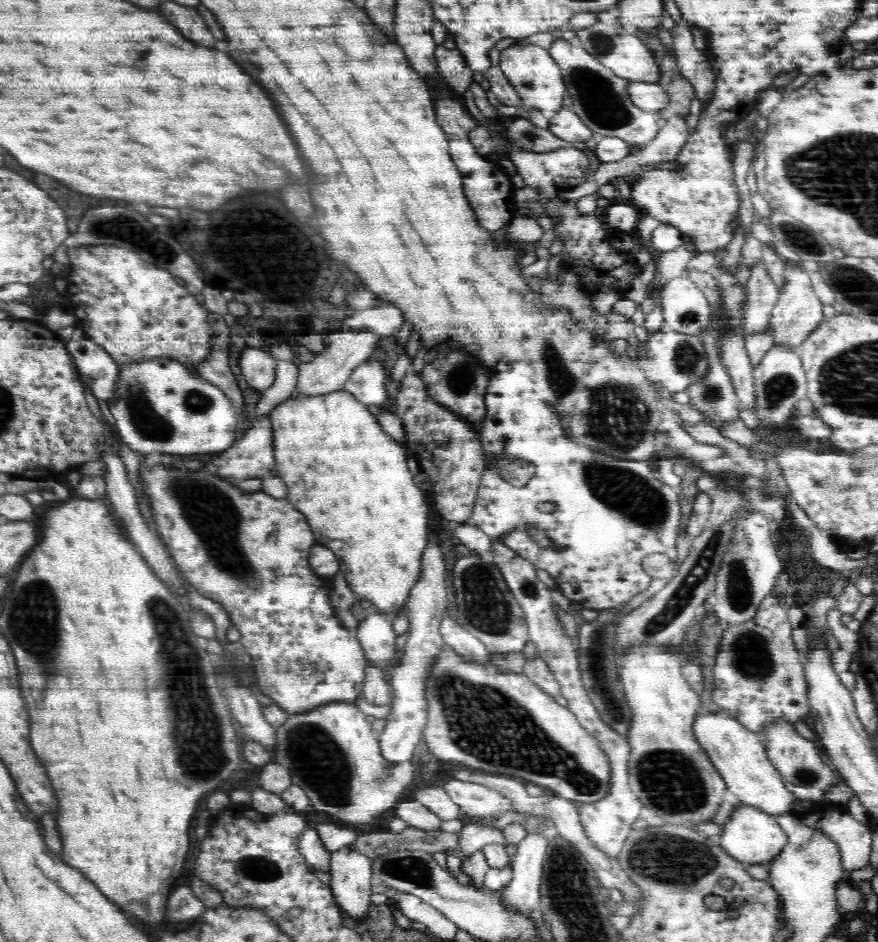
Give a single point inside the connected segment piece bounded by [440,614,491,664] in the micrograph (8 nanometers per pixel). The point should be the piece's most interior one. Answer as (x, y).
(464, 644)

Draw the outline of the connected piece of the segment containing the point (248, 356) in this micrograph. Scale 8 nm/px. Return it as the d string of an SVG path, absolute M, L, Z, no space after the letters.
M246 348L238 360L241 374L254 389L263 392L274 385L277 359L259 348Z

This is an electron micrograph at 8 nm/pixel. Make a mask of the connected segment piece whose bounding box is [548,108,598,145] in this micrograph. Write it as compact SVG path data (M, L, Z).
M560 109L548 117L548 129L561 140L572 144L585 144L592 138L598 139L592 130L584 125L584 121L574 112Z

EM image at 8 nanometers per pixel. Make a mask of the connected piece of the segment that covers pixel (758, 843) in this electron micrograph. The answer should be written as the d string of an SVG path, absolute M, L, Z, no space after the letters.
M738 804L730 820L724 824L723 833L719 836L720 846L742 864L771 864L778 857L788 842L788 835L778 824L775 817L748 805Z

